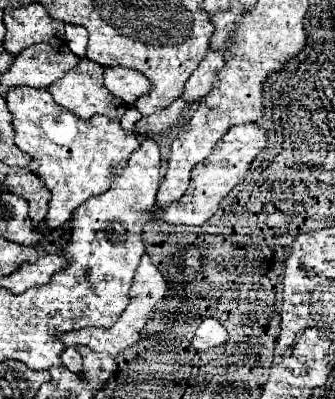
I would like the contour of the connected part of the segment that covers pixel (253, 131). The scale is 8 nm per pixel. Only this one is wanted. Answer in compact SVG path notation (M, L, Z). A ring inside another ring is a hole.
M248 122L248 124L242 124L242 126L234 126L230 132L226 132L216 142L212 154L204 162L194 166L190 188L184 194L184 198L180 202L170 204L166 210L156 210L154 218L156 220L164 220L168 224L202 226L204 222L208 222L218 212L220 202L230 194L230 190L244 180L250 164L260 154L260 150L264 150L264 146L266 146L266 130L262 126L258 126L254 122Z

